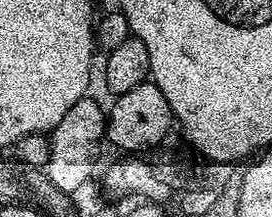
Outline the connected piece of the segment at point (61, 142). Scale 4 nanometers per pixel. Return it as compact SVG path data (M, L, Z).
M84 96L61 116L59 123L49 131L51 147L49 148L49 160L45 167L45 173L67 195L74 195L74 190L79 190L91 178L95 170L95 161L99 158L99 145L104 145L107 133L107 115L104 107L99 107L91 99Z

